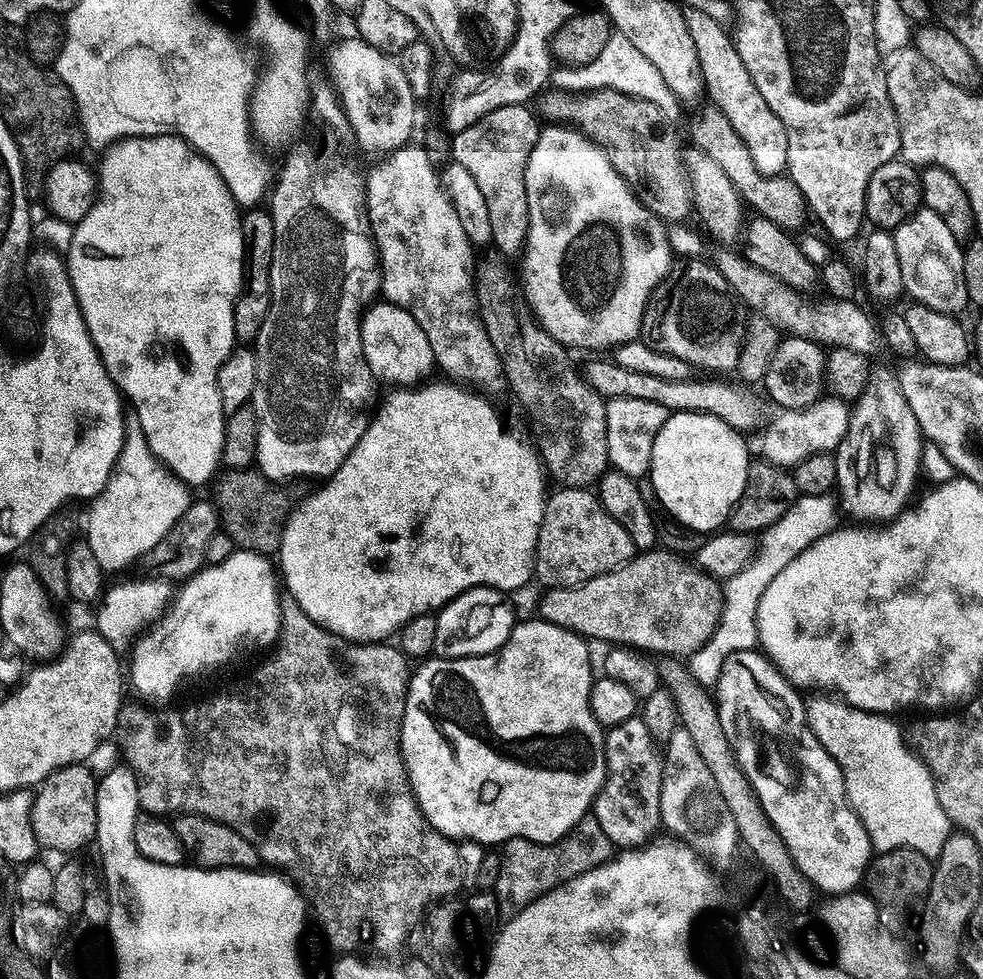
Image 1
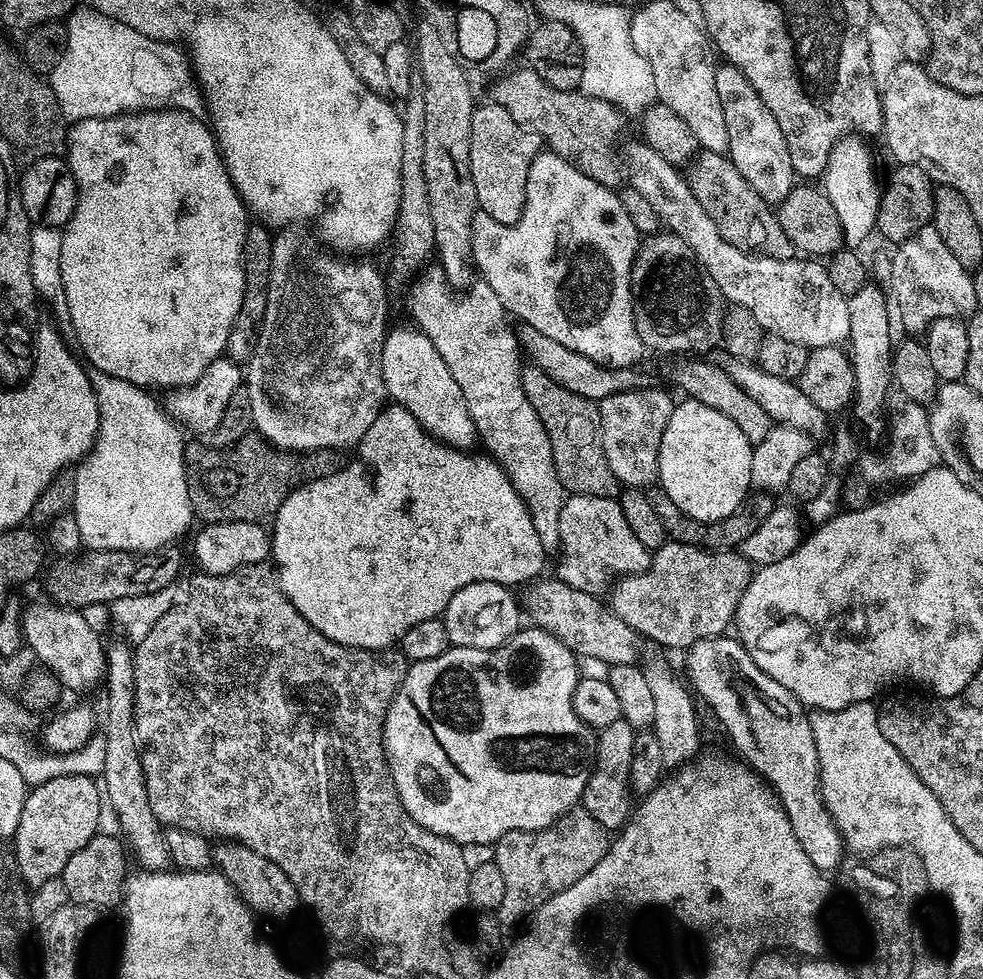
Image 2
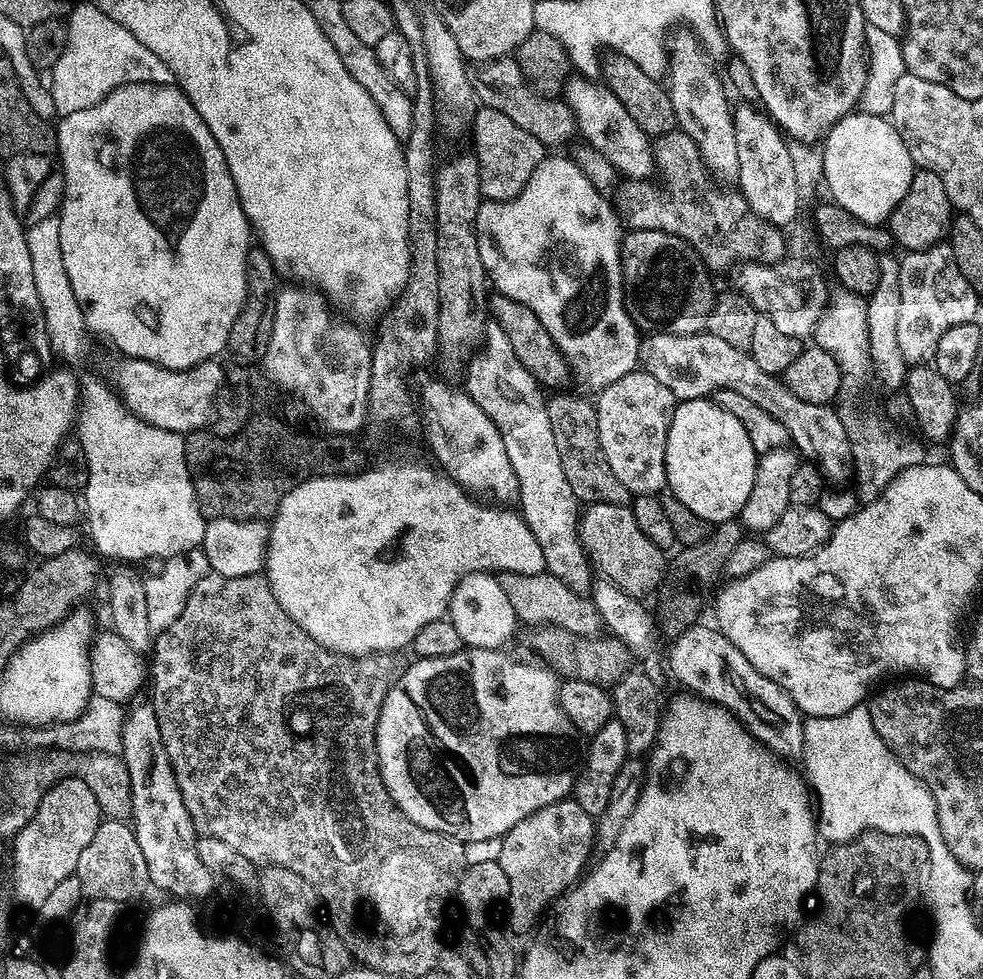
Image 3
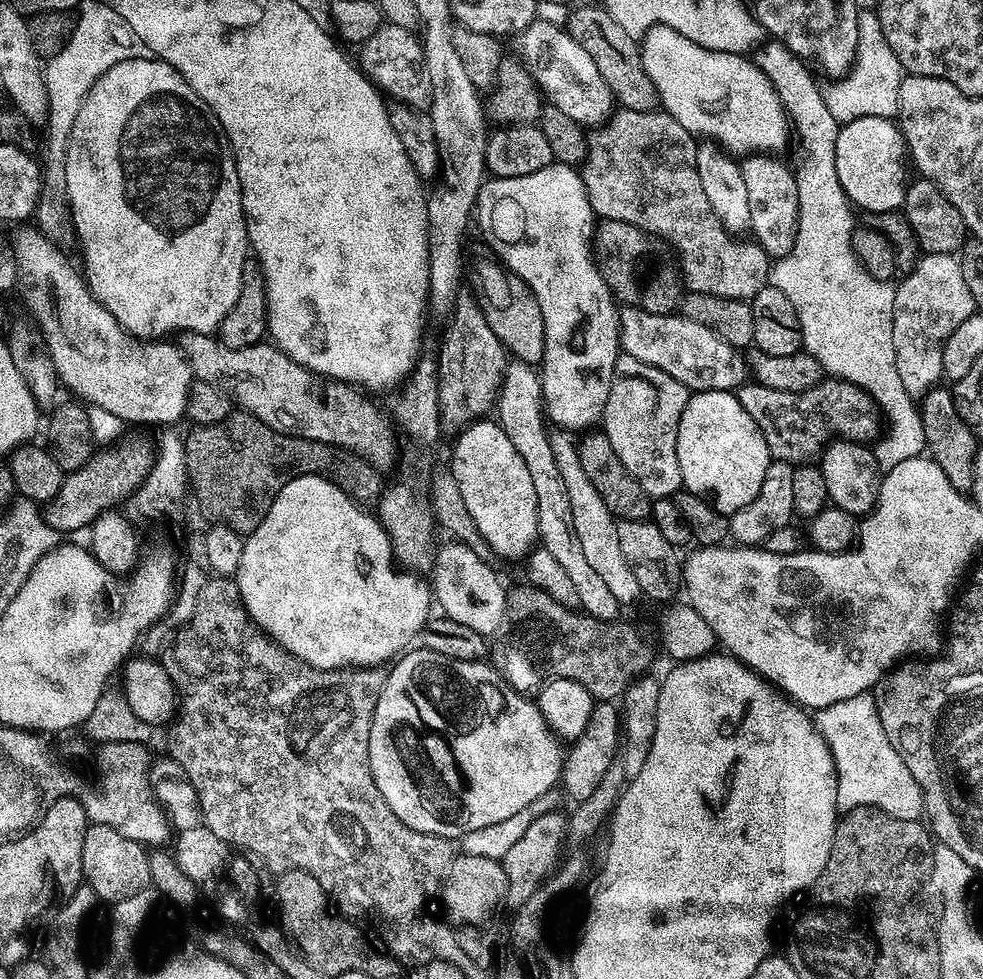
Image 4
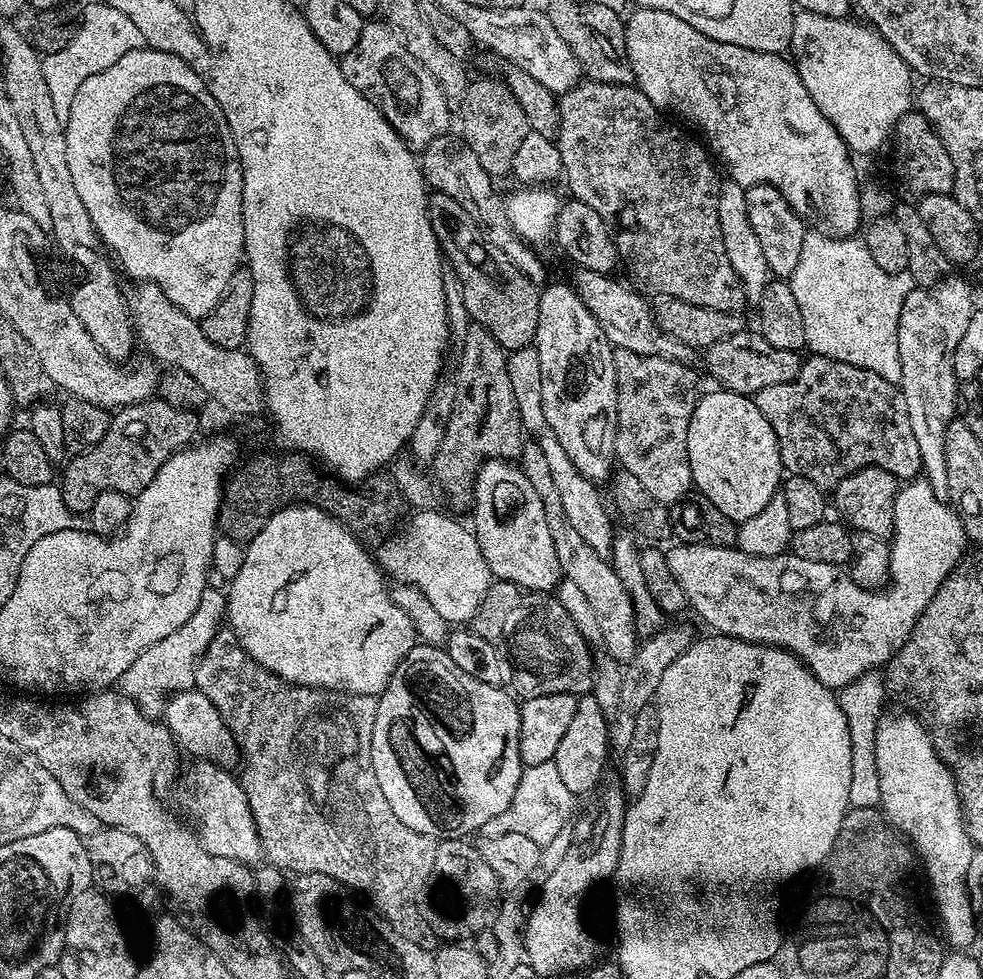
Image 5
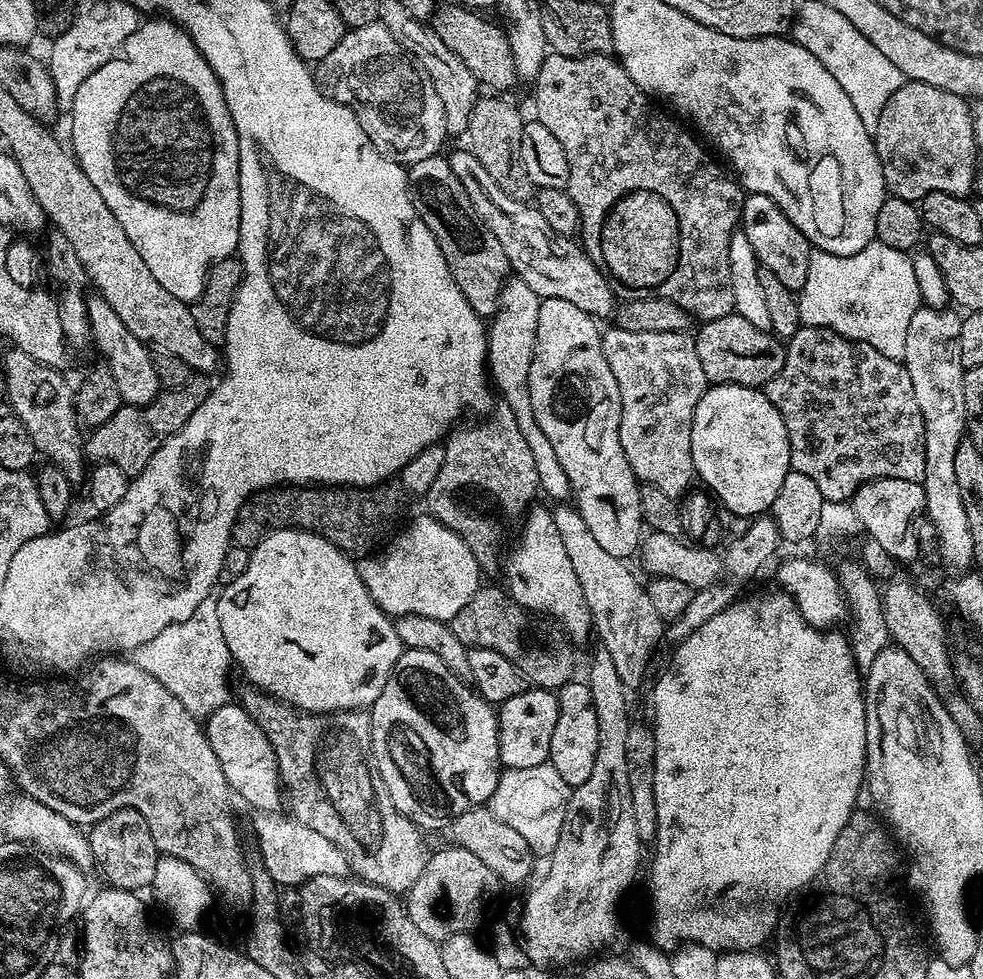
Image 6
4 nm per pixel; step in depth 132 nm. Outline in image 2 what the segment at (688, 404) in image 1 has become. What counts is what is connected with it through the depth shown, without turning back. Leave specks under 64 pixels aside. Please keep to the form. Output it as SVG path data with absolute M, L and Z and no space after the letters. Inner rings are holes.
M521 323L518 328L518 344L523 355L529 356L531 363L535 367L541 368L545 374L551 378L558 386L566 386L566 390L574 390L574 394L582 394L582 398L595 400L597 402L605 400L610 394L618 394L626 390L649 387L650 380L647 380L642 373L636 372L635 367L631 368L607 368L584 354L578 354L562 342L554 342L554 338L546 338L542 330L534 330L532 324Z

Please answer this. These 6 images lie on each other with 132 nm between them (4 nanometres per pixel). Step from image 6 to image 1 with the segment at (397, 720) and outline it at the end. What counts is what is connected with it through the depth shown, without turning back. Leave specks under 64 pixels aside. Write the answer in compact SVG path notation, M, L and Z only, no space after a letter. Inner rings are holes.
M539 618L521 619L512 629L510 638L506 638L506 642L496 652L453 660L428 658L421 663L424 665L417 672L415 669L411 673L404 717L400 723L400 751L408 770L408 780L412 783L412 794L424 812L424 817L441 834L456 842L473 840L475 844L485 846L502 846L507 840L514 838L526 838L539 844L552 844L556 840L561 840L583 816L589 815L590 809L595 805L596 796L608 777L608 766L604 753L606 729L596 720L590 708L594 673L588 647L590 644L585 637L562 626L554 626Z

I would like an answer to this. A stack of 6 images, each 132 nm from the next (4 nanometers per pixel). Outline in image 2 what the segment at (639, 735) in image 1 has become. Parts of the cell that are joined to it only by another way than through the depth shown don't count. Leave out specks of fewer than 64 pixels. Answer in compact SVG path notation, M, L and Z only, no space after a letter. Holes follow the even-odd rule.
M622 718L618 722L610 722L610 726L599 729L596 736L596 758L592 761L592 773L588 775L588 781L584 787L582 806L588 811L590 818L594 818L601 826L609 830L623 828L628 823L630 813L634 808L634 800L628 787L628 775L630 774L630 754L634 754L634 738L636 734L637 729L632 728L630 722L626 722Z

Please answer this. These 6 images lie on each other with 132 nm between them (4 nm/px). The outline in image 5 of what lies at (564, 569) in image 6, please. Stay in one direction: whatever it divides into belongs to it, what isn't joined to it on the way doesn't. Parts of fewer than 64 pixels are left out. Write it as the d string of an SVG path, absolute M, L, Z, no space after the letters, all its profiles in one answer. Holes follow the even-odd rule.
M506 460L484 461L476 475L472 498L474 509L476 508L474 535L493 577L496 580L514 582L519 588L528 588L531 592L551 593L562 579L560 563L558 554L554 552L554 538L550 538L550 526L546 523L546 510L542 510L542 498L538 498L524 471Z

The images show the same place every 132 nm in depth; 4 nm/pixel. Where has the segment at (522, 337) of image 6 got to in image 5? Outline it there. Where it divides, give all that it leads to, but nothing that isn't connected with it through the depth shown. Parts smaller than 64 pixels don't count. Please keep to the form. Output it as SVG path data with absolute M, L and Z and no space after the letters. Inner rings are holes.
M535 347L518 348L507 353L506 374L510 374L510 386L514 389L514 402L518 402L518 414L525 433L538 446L542 446L542 455L546 457L547 466L558 489L558 495L562 501L562 510L566 510L566 518L570 518L570 526L578 530L582 540L599 556L607 557L612 551L612 538L614 527L608 517L608 510L604 506L604 500L600 497L597 481L588 480L570 462L569 455L558 442L558 434L550 430L550 422L546 422L546 410L542 410L542 366L538 363L538 354Z

